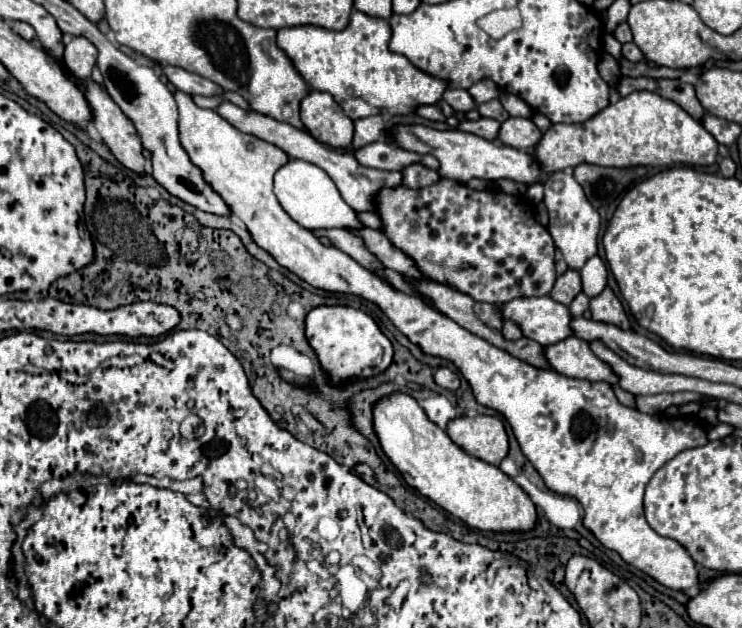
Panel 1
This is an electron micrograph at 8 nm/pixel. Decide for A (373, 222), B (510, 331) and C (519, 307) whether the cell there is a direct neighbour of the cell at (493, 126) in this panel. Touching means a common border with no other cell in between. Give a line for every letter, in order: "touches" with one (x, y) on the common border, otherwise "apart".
A: apart
B: apart
C: apart

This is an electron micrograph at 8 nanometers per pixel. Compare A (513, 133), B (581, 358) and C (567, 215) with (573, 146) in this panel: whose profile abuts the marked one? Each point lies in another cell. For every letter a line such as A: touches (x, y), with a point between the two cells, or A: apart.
A: touches (538, 142)
B: apart
C: touches (561, 169)

